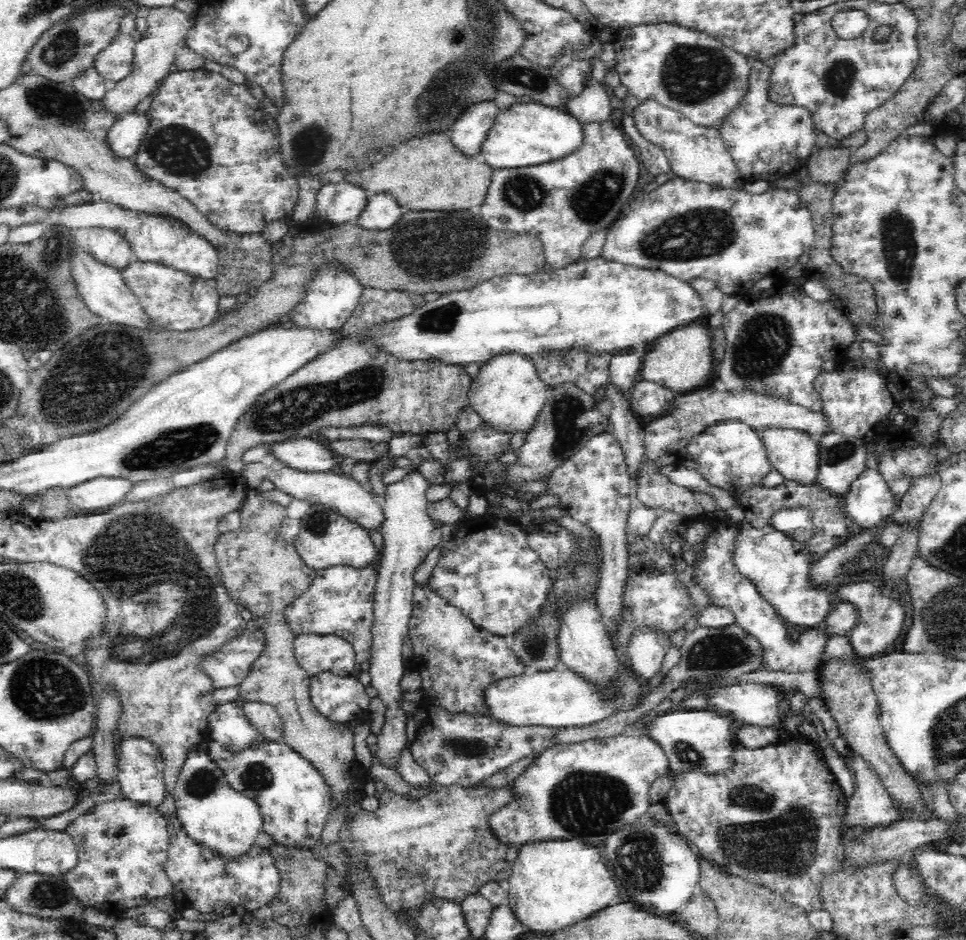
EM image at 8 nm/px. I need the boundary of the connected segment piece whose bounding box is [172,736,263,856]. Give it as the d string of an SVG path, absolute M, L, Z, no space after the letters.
M206 736L190 746L173 786L176 813L186 831L196 839L224 854L239 855L246 852L263 828L263 817L256 799L236 789L218 764L212 759L212 738Z

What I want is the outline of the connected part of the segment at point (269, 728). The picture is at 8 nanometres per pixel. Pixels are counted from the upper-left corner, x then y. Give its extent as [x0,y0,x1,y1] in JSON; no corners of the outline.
[241,700,285,743]

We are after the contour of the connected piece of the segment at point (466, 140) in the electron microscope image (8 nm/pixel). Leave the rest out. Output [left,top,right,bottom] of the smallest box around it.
[450,99,498,154]

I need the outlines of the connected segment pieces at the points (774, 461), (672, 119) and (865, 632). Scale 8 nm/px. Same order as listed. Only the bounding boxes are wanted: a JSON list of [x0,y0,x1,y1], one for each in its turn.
[[760,427,821,485],[634,100,748,189],[837,583,906,657]]

